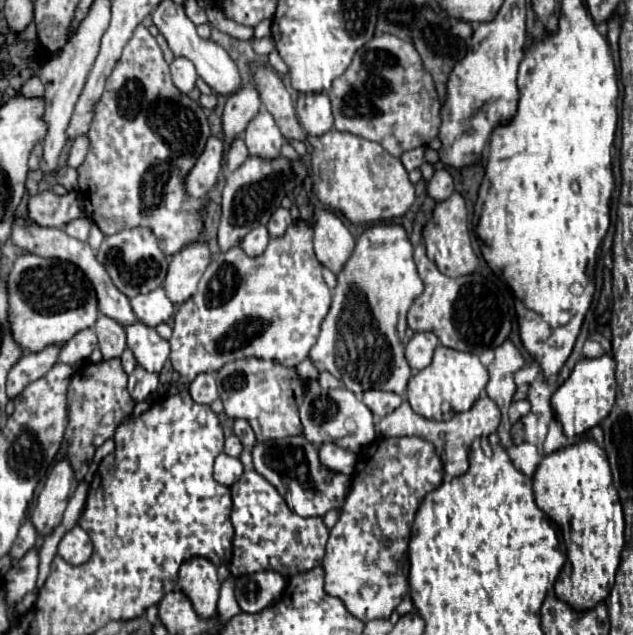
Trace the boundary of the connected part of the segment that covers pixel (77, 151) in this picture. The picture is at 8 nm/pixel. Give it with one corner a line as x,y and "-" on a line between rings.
83,135
83,137
77,137
77,139
73,141
69,153
67,153
67,165
79,167
79,165
83,163
87,151
89,151
89,139
87,139
85,135

